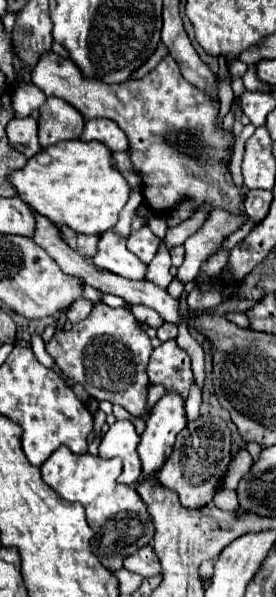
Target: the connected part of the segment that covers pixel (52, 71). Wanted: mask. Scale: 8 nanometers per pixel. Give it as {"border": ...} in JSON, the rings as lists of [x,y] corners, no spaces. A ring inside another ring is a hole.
{"border":[[[54,51],[42,53],[30,69],[30,81],[42,89],[46,97],[64,99],[78,109],[86,121],[106,117],[118,123],[130,141],[134,169],[142,175],[144,201],[154,211],[170,211],[182,199],[190,197],[198,205],[210,203],[210,207],[238,213],[244,193],[234,185],[228,165],[222,161],[234,135],[226,135],[222,127],[216,129],[218,103],[192,87],[170,55],[166,55],[146,77],[112,87],[84,79],[70,59],[64,59]]]}

